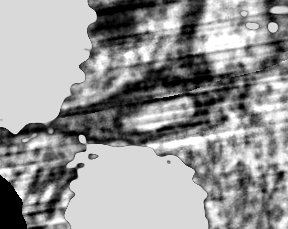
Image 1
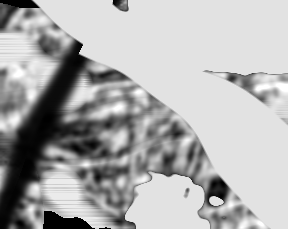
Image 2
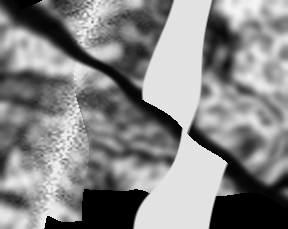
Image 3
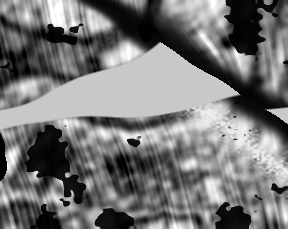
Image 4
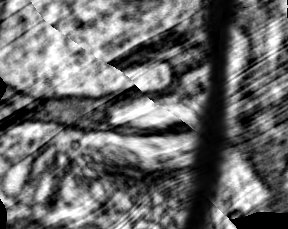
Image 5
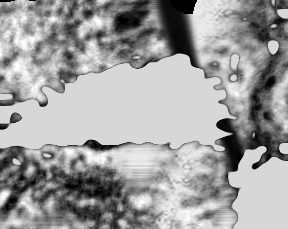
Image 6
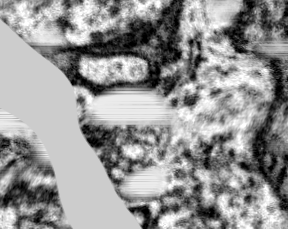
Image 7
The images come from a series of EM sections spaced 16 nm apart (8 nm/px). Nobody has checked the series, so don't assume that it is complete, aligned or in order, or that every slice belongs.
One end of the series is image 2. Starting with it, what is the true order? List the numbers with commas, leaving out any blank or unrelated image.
2, 3, 1, 5, 4, 6, 7

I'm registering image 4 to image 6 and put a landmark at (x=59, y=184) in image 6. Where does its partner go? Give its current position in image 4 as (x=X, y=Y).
(x=97, y=165)

